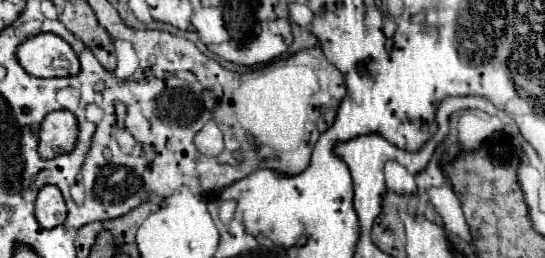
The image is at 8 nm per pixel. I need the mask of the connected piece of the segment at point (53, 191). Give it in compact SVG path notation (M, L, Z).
M44 186L36 198L36 218L42 228L56 228L66 220L66 202L58 186Z

